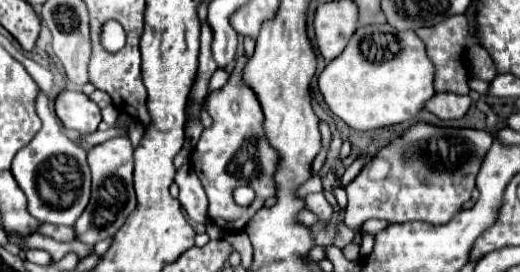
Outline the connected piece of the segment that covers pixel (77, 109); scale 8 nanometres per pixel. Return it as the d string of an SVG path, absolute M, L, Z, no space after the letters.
M65 90L55 98L55 114L65 128L95 132L101 122L99 106L79 90Z

